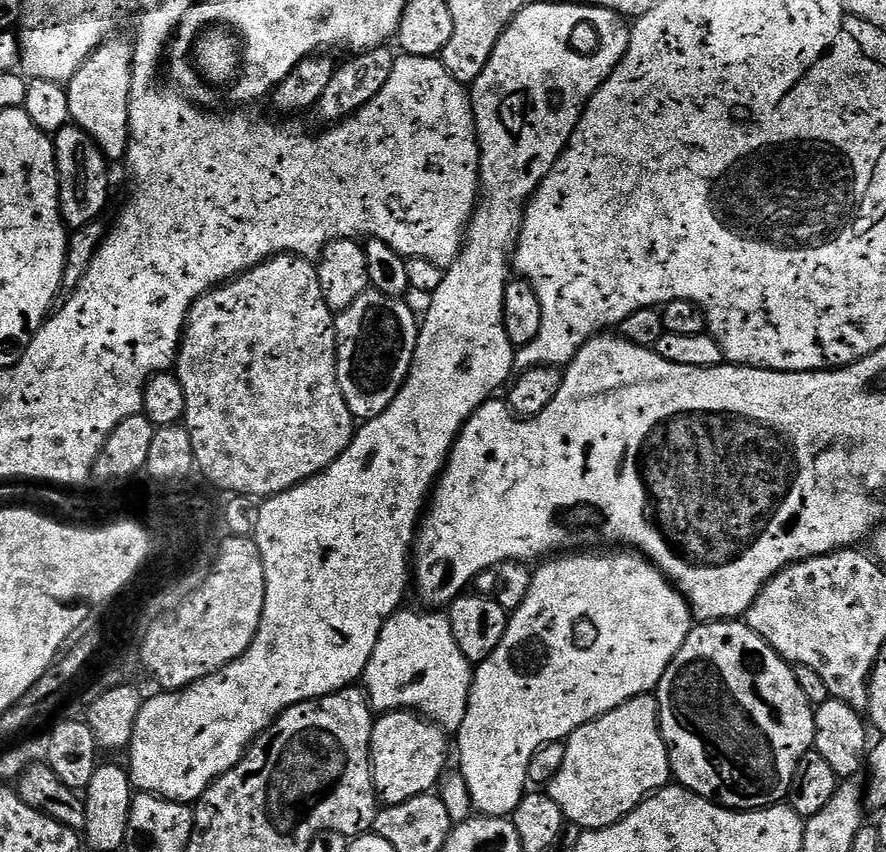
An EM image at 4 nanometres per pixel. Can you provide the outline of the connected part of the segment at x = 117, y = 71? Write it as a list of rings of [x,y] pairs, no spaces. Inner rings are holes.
[[[109,38],[78,66],[66,85],[70,98],[70,121],[78,125],[102,150],[105,160],[123,161],[130,142],[130,94],[132,93],[132,44]]]

